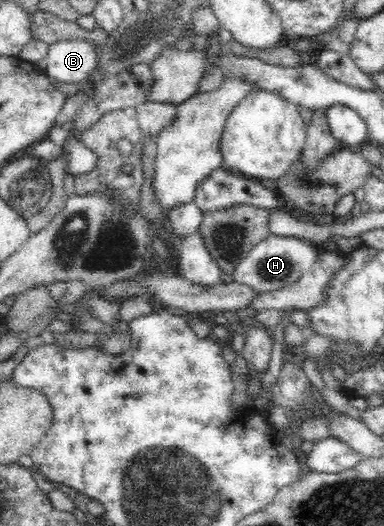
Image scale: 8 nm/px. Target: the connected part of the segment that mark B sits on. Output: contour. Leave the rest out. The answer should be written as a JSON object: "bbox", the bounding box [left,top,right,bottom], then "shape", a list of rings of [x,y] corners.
{"bbox":[36,40,97,87],"shape":[[[59,40],[49,46],[47,57],[36,66],[55,82],[89,87],[89,78],[97,68],[97,54],[97,48],[85,40]]]}

